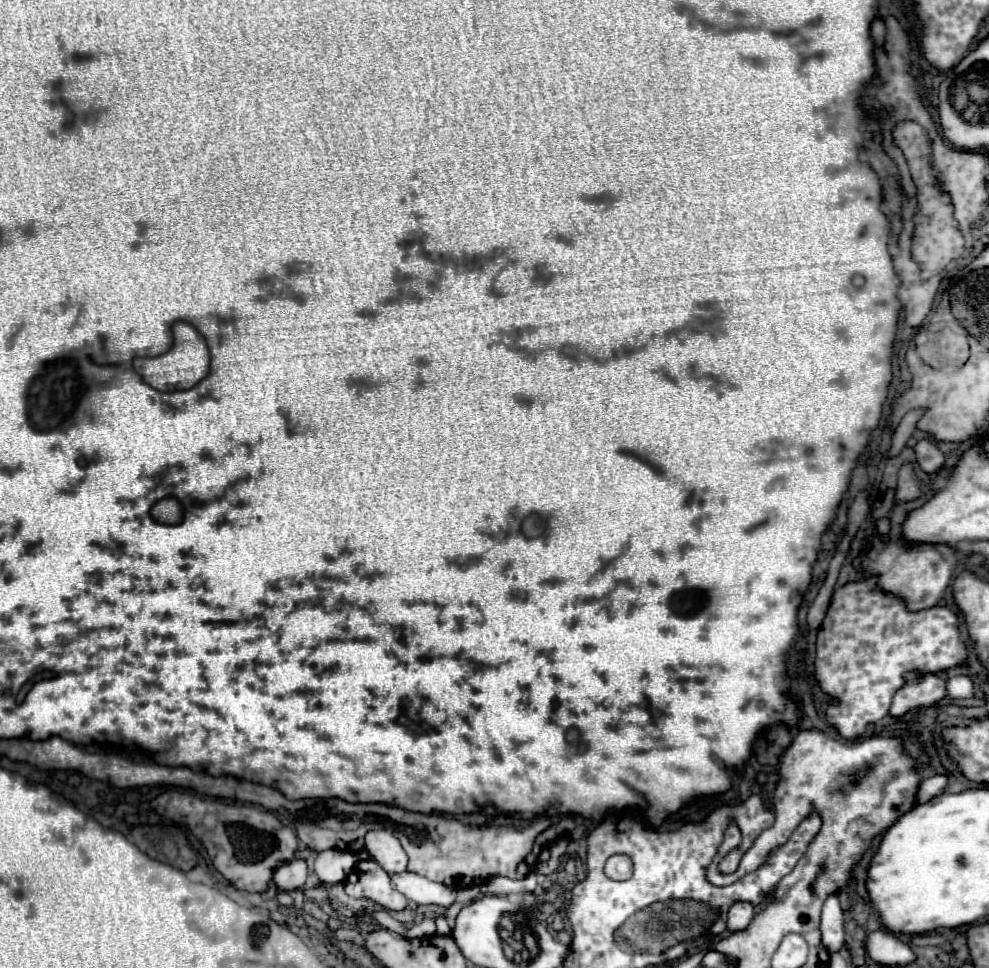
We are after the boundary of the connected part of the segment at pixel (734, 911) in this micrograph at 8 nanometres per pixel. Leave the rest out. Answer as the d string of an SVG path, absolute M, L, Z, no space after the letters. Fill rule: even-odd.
M735 903L729 909L729 921L727 921L727 929L731 933L735 931L745 931L751 923L751 919L755 917L755 907L751 903Z

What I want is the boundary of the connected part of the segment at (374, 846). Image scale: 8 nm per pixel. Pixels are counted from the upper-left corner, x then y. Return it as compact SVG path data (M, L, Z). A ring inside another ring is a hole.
M369 831L365 835L365 851L371 861L379 863L389 875L403 873L407 867L407 855L399 839L389 831Z

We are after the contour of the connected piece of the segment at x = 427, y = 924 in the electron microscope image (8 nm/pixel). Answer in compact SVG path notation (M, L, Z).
M423 919L421 923L413 925L411 929L407 929L407 937L433 937L435 935L435 923L433 919Z

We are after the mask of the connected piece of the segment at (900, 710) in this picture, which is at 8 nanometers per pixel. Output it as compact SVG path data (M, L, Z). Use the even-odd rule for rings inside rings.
M909 673L905 675L905 679L907 679L905 687L901 687L901 691L895 693L893 705L889 709L889 715L895 719L919 707L933 707L947 697L947 687L943 677L937 677L937 675L919 677Z

